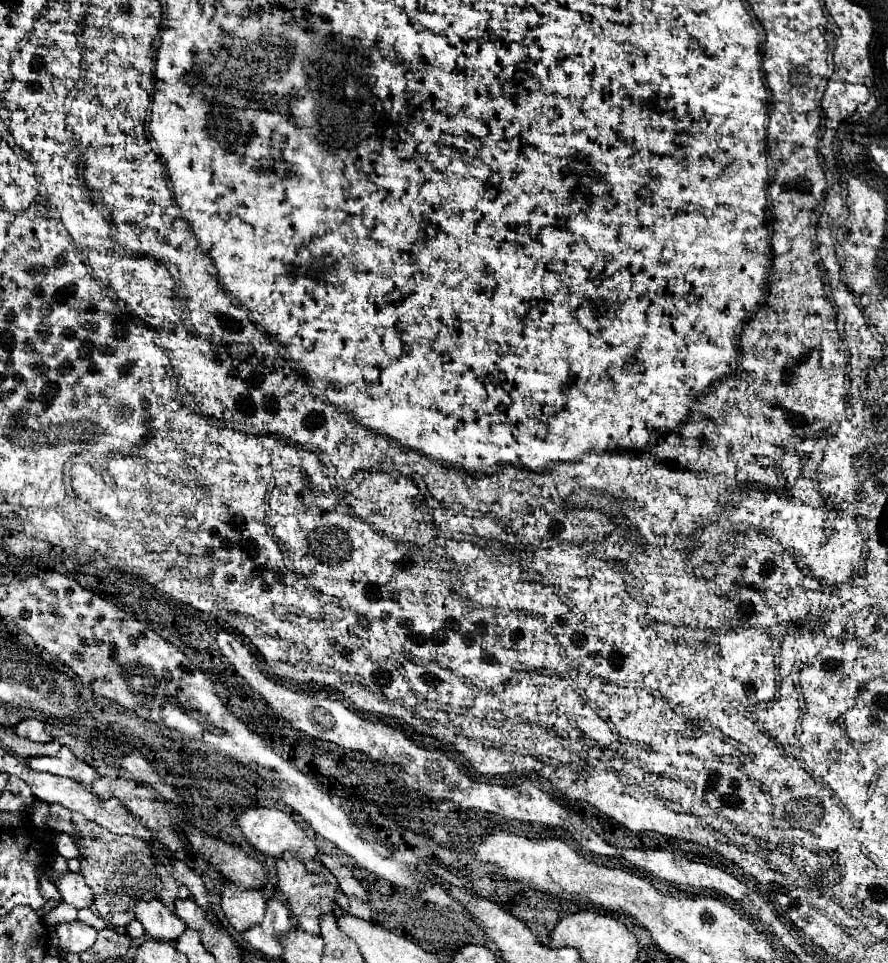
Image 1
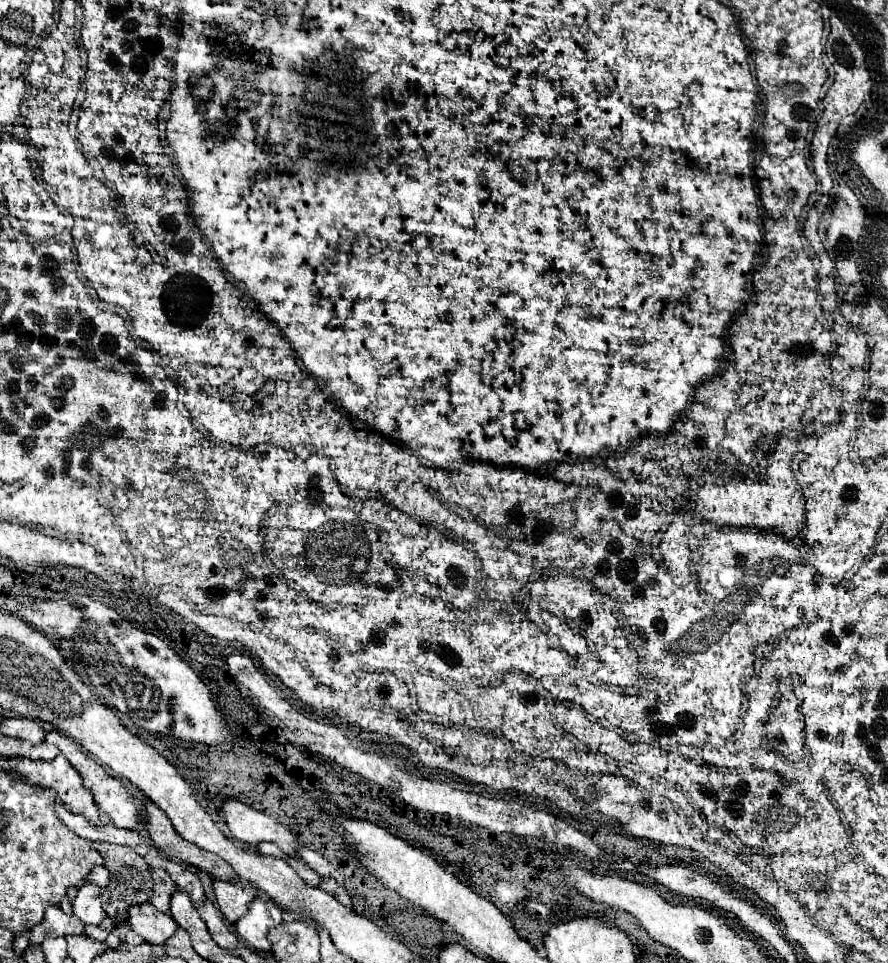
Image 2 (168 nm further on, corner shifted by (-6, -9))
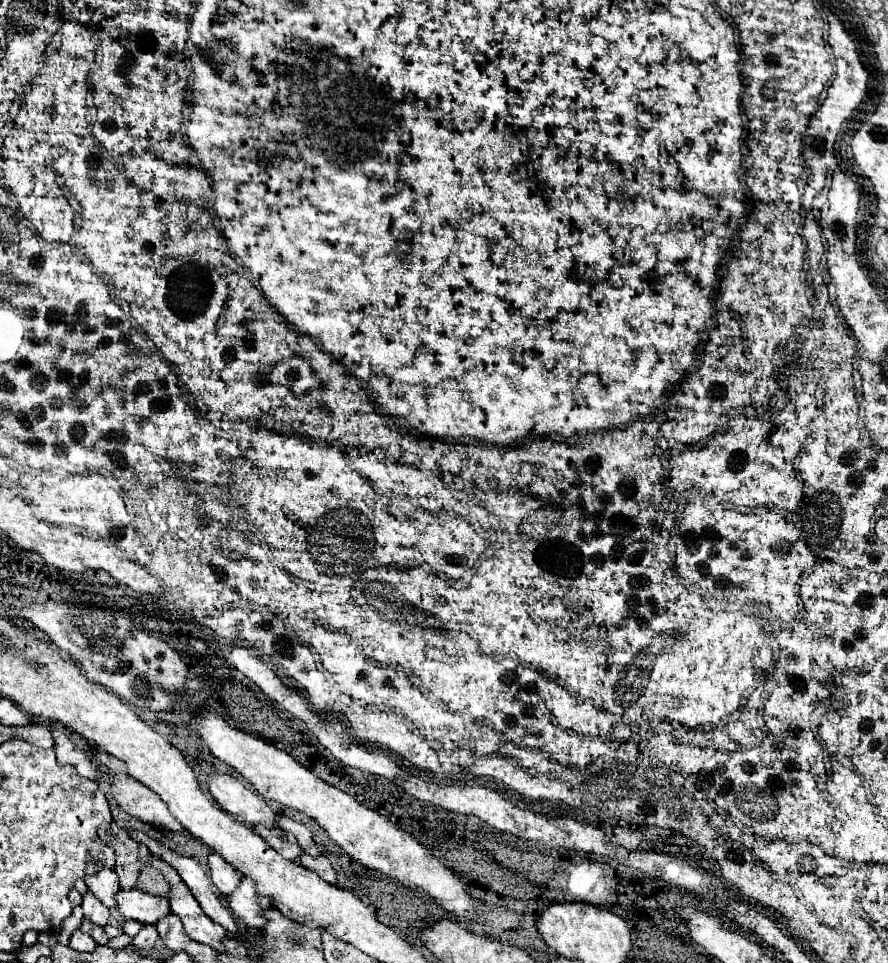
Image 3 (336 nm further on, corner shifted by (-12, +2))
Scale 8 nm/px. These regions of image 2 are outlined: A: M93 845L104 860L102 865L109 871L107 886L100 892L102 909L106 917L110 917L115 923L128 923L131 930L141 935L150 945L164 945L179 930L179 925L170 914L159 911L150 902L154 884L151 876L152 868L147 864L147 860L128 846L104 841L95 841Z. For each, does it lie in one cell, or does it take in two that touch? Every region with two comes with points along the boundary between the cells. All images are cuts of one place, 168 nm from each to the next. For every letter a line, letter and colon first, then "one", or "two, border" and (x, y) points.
A: two, border (149, 902), (134, 904), (128, 910), (126, 922)

